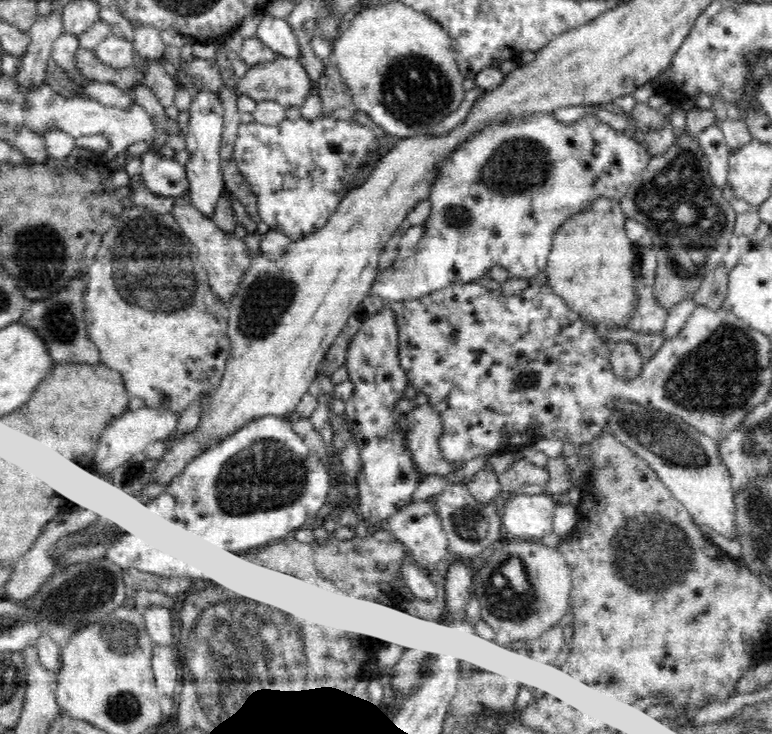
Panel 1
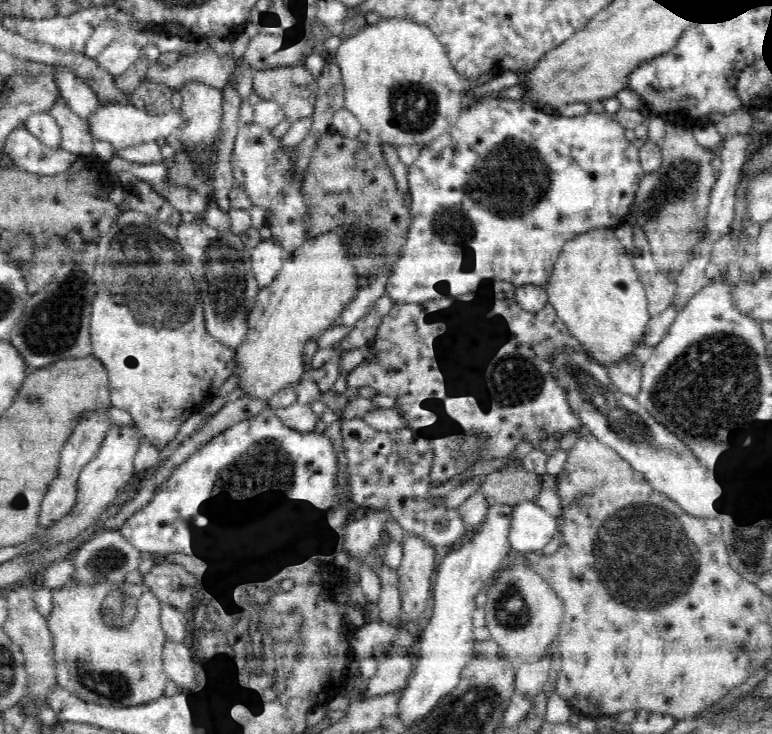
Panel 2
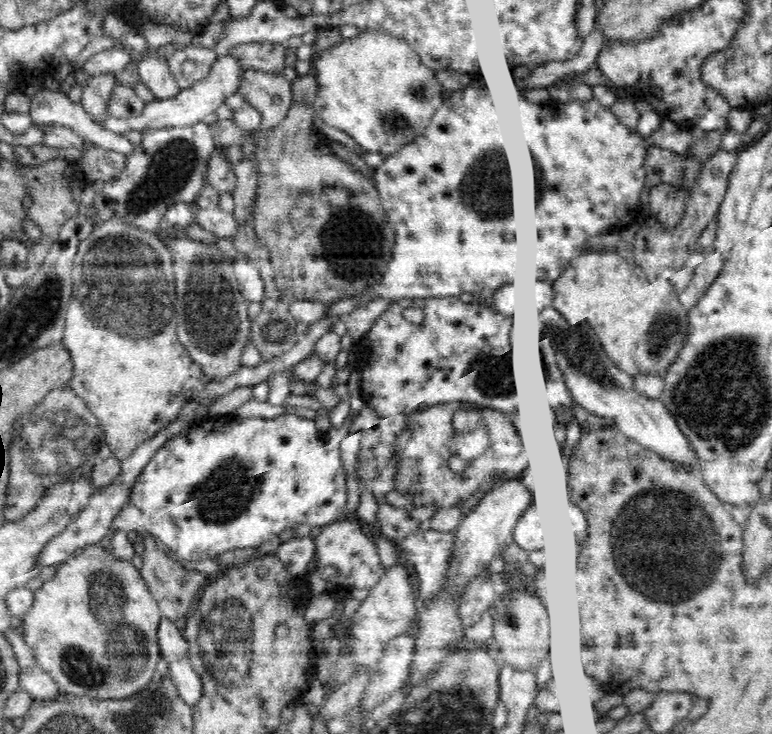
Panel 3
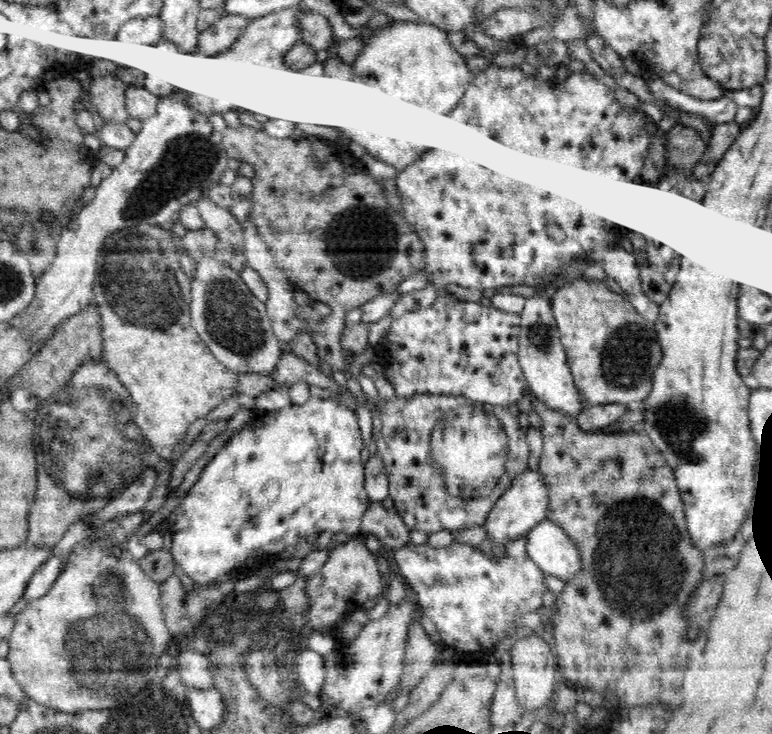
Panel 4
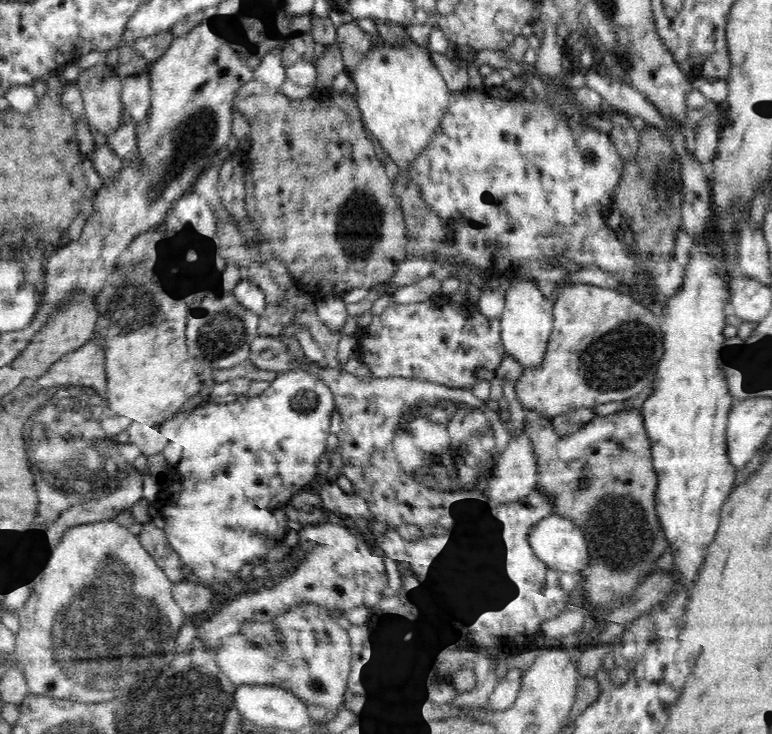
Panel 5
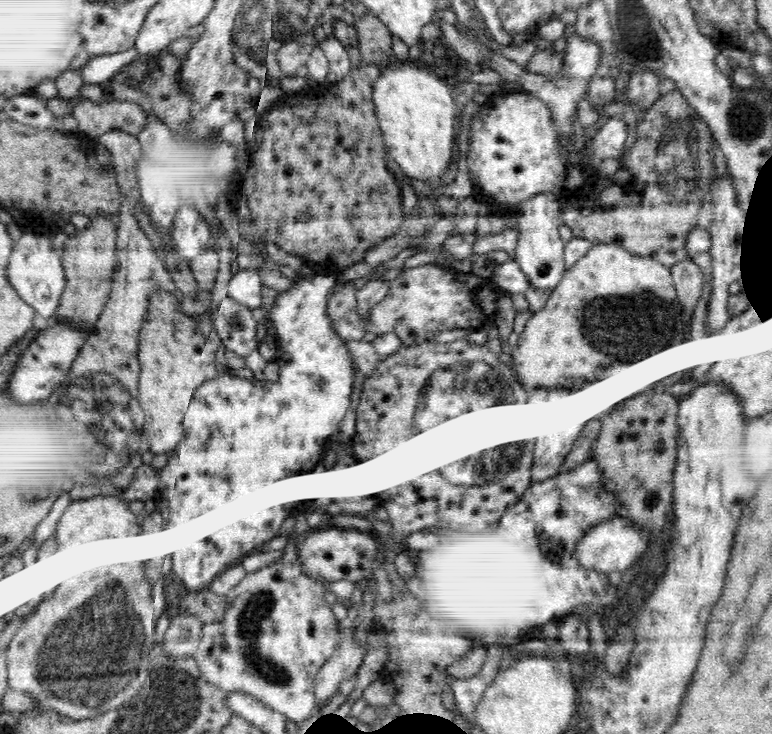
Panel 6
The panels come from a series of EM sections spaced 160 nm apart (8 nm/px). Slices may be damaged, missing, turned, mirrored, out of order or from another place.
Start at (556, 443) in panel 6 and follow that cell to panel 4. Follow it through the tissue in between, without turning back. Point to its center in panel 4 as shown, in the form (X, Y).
(526, 503)

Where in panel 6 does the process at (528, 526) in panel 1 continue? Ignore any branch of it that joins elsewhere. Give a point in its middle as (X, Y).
(616, 544)

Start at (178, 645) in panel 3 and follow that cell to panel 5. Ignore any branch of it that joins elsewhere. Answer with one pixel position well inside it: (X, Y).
(318, 653)

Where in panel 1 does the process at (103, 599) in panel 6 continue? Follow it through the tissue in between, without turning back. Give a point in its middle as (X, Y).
(107, 678)

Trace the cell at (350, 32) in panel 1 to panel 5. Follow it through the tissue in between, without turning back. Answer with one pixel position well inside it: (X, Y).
(401, 95)

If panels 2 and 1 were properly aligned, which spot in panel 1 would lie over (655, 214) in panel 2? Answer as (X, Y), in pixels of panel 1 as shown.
(660, 203)

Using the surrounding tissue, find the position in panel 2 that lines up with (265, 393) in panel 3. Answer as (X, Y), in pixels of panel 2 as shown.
(285, 387)

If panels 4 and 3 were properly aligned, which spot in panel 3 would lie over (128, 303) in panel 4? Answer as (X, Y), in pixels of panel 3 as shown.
(109, 311)

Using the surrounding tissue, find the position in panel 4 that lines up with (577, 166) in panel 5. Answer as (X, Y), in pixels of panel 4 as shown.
(602, 150)

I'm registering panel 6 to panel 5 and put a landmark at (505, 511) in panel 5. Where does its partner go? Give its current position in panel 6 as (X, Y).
(534, 507)

